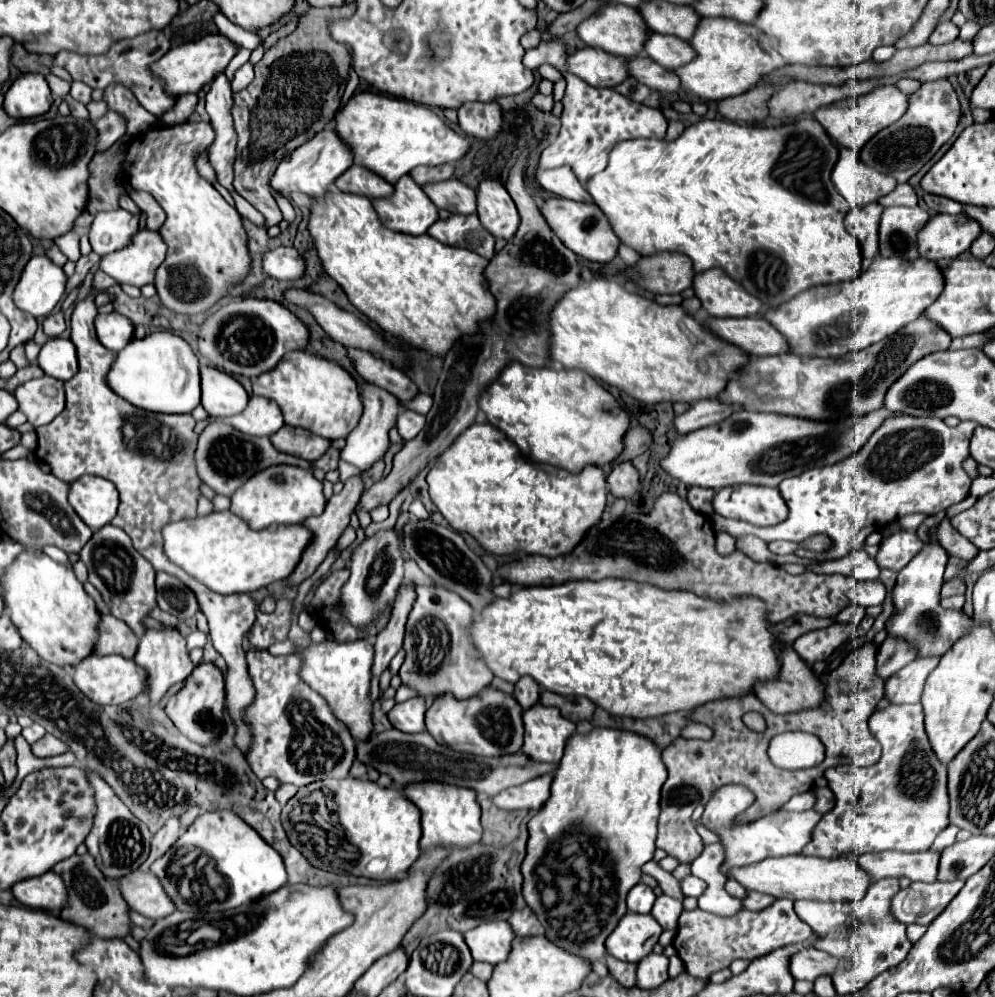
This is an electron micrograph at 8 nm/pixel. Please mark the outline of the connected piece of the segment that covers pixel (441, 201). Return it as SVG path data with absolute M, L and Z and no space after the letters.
M451 178L447 182L427 184L427 186L423 186L423 190L437 208L451 212L451 206L453 206L453 210L457 214L475 212L475 190L469 188L467 184L459 182L457 178Z

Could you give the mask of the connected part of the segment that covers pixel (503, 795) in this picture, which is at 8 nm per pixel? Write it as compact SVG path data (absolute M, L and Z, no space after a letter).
M543 774L521 784L521 786L507 788L505 792L499 792L491 800L501 810L523 810L523 808L539 810L550 796L552 780L551 774Z

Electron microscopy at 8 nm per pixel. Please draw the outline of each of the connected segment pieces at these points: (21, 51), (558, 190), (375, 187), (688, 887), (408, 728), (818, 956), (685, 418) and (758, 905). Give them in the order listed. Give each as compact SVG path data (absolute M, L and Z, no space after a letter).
M21 44L13 46L13 56L11 62L21 70L21 72L41 72L41 74L49 74L49 66L53 62L53 58L45 56L45 54L31 54L27 52Z
M561 166L561 168L551 168L551 170L537 170L537 182L541 184L543 190L561 196L561 198L569 198L569 200L577 200L577 202L589 202L589 194L585 192L583 184L579 184L577 176L573 174L573 170L569 166Z
M353 166L349 168L345 174L341 174L341 178L335 180L335 186L341 192L355 192L355 194L363 194L371 200L375 198L385 198L393 192L393 186L389 182L385 182L381 176L377 176L375 172L363 168L363 166Z
M689 874L689 876L685 876L683 880L679 880L679 886L681 886L681 892L683 892L683 896L701 896L703 894L703 890L707 888L707 884L701 880L701 878L697 878L697 876L693 876L693 874Z
M409 698L407 702L395 704L393 710L387 714L389 722L393 724L393 728L407 732L407 734L417 734L425 730L425 700L423 698Z
M815 948L801 950L789 958L789 972L795 980L815 980L821 974L833 974L837 968L849 968L849 964Z
M699 400L693 404L687 412L673 418L673 428L677 434L689 434L693 430L711 426L727 418L733 410L739 410L737 406L727 406L717 400Z
M747 892L747 896L741 900L743 906L747 910L763 910L765 906L769 906L775 898L773 896L765 896L765 894L759 894L759 892Z

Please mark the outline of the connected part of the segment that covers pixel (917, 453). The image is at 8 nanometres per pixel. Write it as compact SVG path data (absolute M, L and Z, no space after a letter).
M893 414L857 454L833 466L809 468L799 476L785 478L779 484L779 492L783 492L789 506L789 518L785 522L759 528L749 522L727 520L719 514L715 514L711 522L715 530L725 530L733 536L751 534L765 542L791 540L801 544L815 534L825 534L831 538L829 550L811 552L807 548L797 548L795 554L821 562L843 558L863 548L871 532L883 530L905 514L925 512L931 516L961 502L971 486L971 478L965 474L961 462L969 454L973 428L973 422L959 422L959 426L949 428L939 418Z

